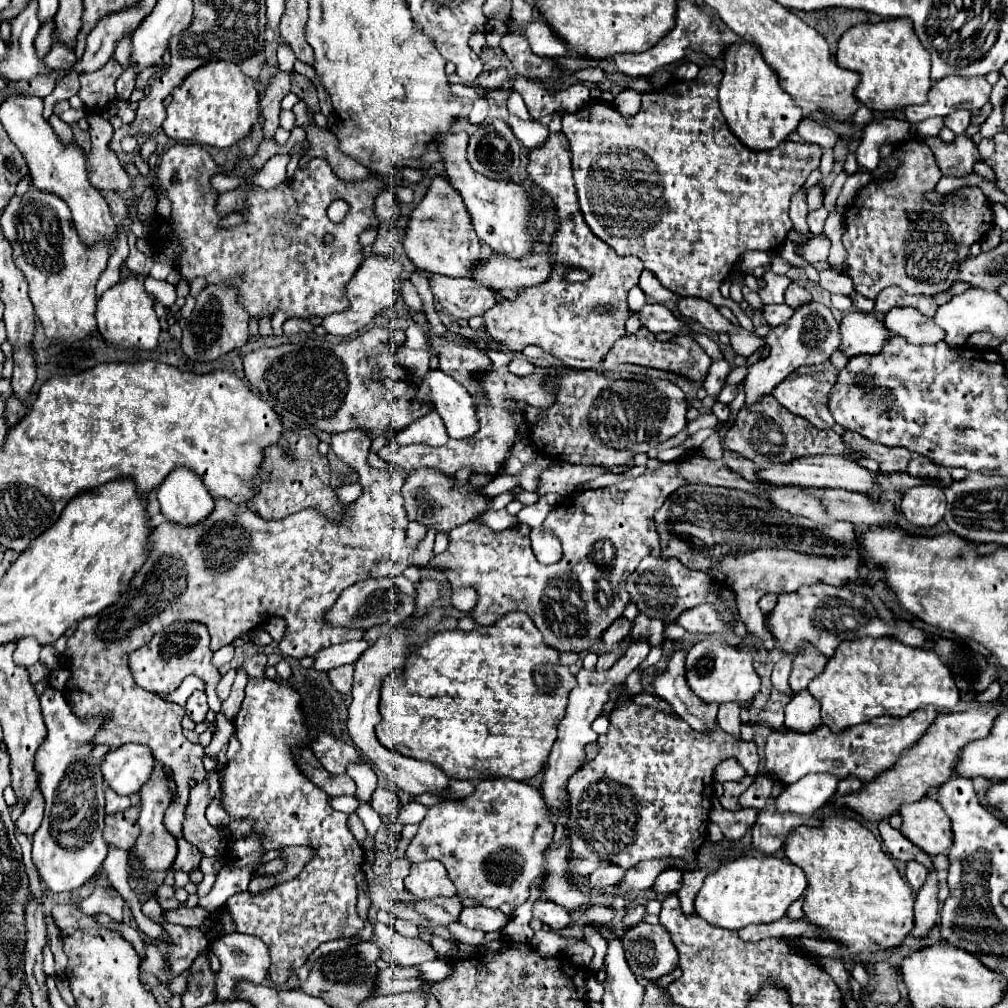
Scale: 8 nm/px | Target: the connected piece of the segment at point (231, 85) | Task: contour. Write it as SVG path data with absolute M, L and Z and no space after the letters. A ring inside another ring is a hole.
M207 62L205 66L199 66L193 70L181 86L173 88L173 100L167 106L167 118L163 120L163 132L171 140L193 140L203 146L215 146L215 148L227 148L233 146L237 140L249 134L253 122L259 116L259 92L255 94L255 82L253 78L245 76L235 62Z

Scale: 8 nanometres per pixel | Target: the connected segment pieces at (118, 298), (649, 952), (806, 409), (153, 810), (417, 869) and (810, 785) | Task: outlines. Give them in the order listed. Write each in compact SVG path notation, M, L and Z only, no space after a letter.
M131 274L129 278L117 282L115 286L111 286L109 290L103 292L101 300L97 302L97 312L95 312L97 328L111 344L117 344L123 348L153 350L157 346L157 338L161 332L153 304L155 304L155 300L145 290L143 280L139 280L135 274Z
M639 922L629 928L623 938L629 968L647 980L657 980L679 966L679 954L669 938L669 930L661 924Z
M828 360L821 366L807 366L807 372L797 372L785 380L785 388L775 388L773 396L793 414L807 418L813 426L833 428L827 396L837 380L837 368Z
M153 774L145 786L141 786L141 790L137 792L137 798L139 798L139 828L141 828L141 834L135 842L135 856L139 860L139 866L141 870L145 872L169 872L173 868L173 862L175 862L175 856L177 856L177 840L169 834L169 830L163 826L163 816L165 816L165 810L169 808L171 804L171 790L175 790L175 782L173 780L167 780L165 776L157 776Z
M427 860L411 866L409 876L405 878L405 888L419 898L435 896L455 896L457 890L447 876L447 870L437 860Z
M809 774L795 784L783 786L781 794L775 798L775 806L781 812L813 816L829 802L835 790L837 778L831 778L829 774Z

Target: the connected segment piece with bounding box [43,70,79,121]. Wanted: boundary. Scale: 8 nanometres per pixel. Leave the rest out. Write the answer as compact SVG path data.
M69 70L65 76L61 76L61 78L57 80L55 90L53 90L47 98L44 98L43 116L47 121L53 114L53 108L55 108L55 104L57 104L59 100L67 100L67 98L71 98L71 96L75 96L75 94L79 92L79 78L77 78L77 76L79 76L77 72Z

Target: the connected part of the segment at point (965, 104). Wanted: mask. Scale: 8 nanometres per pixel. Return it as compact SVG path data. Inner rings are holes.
M941 78L929 90L927 104L921 106L907 106L905 116L911 124L933 116L947 116L953 110L977 110L989 102L991 84L985 78Z

